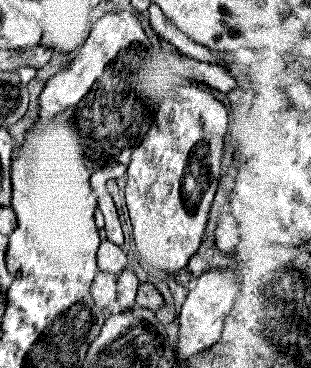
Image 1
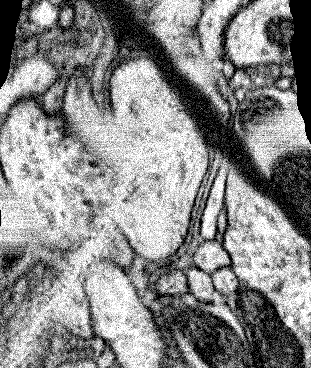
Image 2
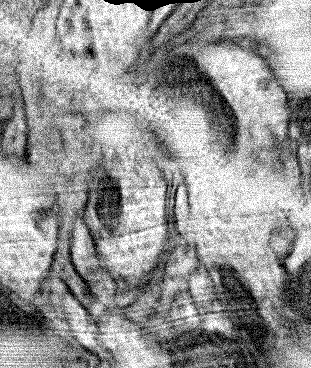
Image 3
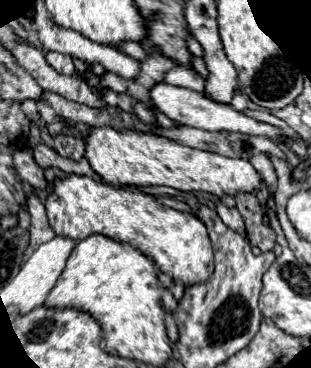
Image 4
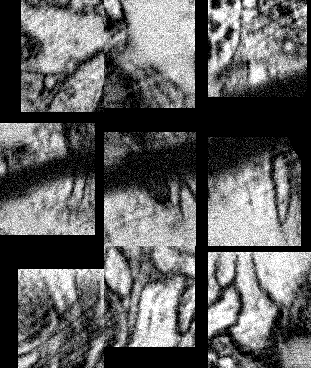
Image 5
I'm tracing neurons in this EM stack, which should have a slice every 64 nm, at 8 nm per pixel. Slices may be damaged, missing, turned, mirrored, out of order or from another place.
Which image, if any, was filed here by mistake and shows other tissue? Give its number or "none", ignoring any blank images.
4

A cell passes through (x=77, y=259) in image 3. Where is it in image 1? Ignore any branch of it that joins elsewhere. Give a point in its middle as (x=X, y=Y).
(x=226, y=236)

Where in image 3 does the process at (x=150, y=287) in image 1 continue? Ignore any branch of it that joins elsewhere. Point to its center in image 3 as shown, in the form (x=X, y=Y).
(x=140, y=312)

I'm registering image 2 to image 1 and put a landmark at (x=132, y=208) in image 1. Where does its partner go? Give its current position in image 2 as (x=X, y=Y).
(x=195, y=186)

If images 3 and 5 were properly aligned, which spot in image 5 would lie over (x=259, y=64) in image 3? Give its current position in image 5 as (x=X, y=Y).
(x=74, y=77)

